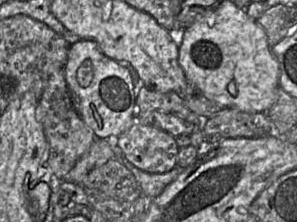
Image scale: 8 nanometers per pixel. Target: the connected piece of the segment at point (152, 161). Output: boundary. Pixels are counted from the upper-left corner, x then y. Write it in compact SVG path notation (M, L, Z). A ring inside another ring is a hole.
M134 117L130 129L118 137L117 146L136 168L148 173L166 173L177 167L176 138Z

